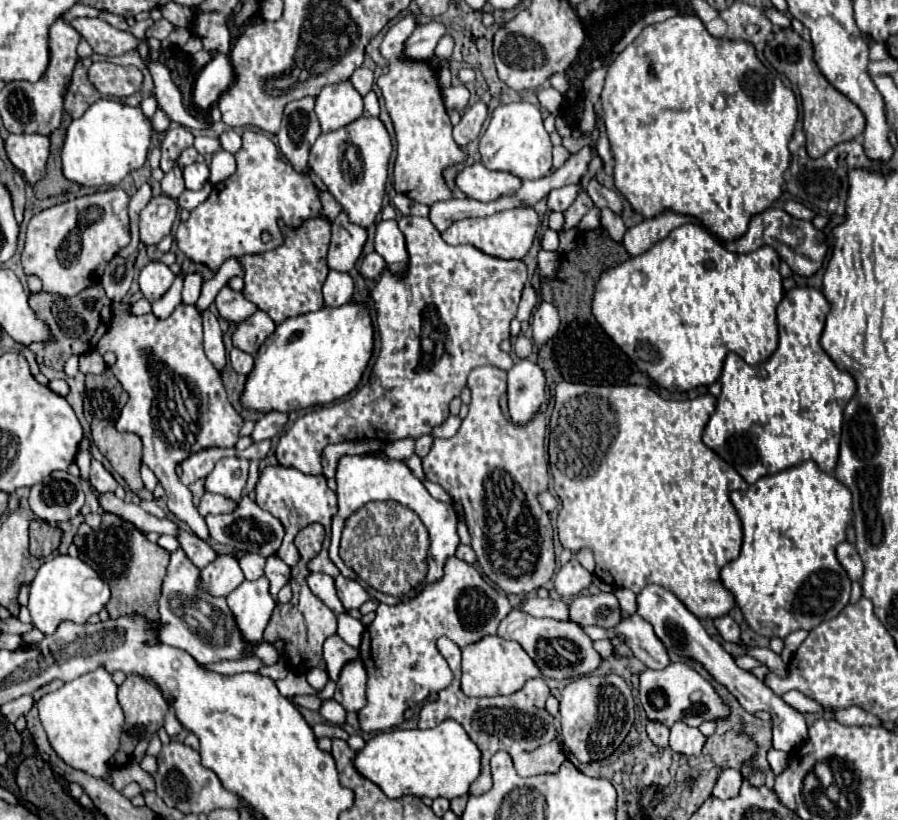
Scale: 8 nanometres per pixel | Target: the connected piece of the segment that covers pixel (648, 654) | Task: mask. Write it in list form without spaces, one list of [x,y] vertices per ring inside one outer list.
[[[628,615],[622,619],[616,627],[604,629],[604,627],[582,627],[584,633],[596,641],[596,639],[610,639],[620,637],[648,669],[664,669],[670,659],[664,643],[656,637],[650,623],[646,623],[640,615]]]

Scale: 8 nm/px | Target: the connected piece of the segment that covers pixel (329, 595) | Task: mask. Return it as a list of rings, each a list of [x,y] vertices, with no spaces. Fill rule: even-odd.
[[[310,573],[308,585],[310,585],[310,591],[312,591],[312,593],[314,593],[326,607],[330,607],[336,615],[348,613],[348,615],[352,615],[352,617],[356,619],[362,617],[359,610],[346,609],[346,607],[342,605],[342,601],[340,601],[338,595],[336,595],[334,579],[332,579],[330,575],[326,575],[326,573]]]

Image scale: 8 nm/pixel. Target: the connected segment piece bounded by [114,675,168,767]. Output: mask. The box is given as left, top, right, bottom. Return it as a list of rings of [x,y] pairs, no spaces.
[[[128,675],[126,677],[126,681],[118,689],[118,701],[122,705],[126,721],[124,721],[122,745],[120,745],[120,749],[118,749],[116,757],[114,757],[114,765],[122,767],[132,759],[132,751],[134,751],[136,743],[140,739],[150,739],[150,735],[154,735],[164,725],[164,715],[168,711],[168,703],[166,703],[164,695],[160,693],[160,689],[154,683],[140,677],[140,675]]]

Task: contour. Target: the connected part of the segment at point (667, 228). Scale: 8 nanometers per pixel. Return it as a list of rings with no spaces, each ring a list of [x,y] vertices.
[[[664,211],[664,213],[660,213],[652,219],[644,219],[642,223],[626,229],[622,243],[624,243],[626,251],[634,257],[634,255],[648,251],[652,245],[662,241],[672,229],[676,229],[684,223],[700,225],[700,221],[694,219],[694,217],[680,215],[680,213],[674,213],[674,211]]]

